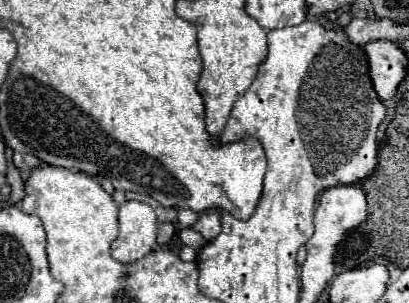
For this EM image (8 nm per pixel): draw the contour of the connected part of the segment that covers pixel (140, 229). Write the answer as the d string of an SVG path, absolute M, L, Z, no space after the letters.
M129 200L119 208L119 236L111 242L111 256L131 264L155 248L157 220L151 206Z

